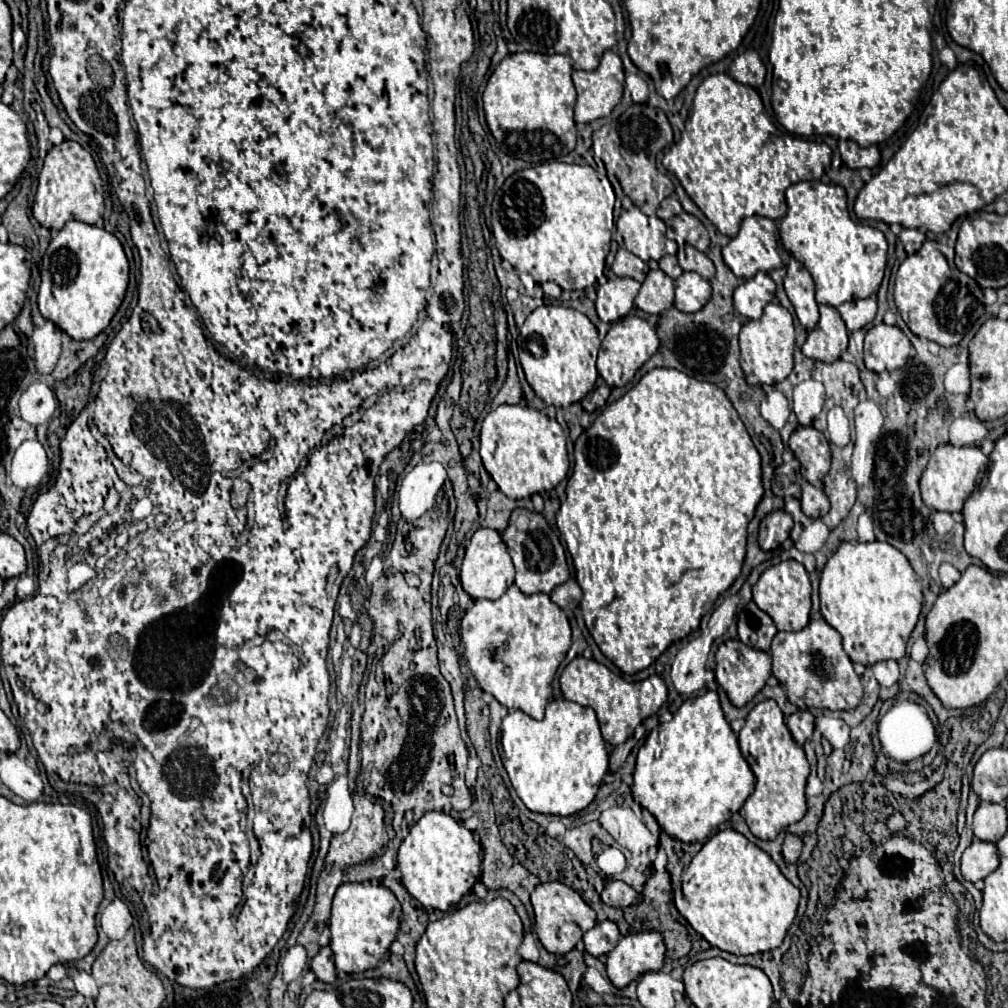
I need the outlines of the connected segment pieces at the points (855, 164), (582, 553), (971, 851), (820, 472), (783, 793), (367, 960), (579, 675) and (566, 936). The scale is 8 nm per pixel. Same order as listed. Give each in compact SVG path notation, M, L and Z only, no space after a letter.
M846 140L846 142L840 142L840 156L842 156L842 162L848 166L848 168L874 168L878 162L880 162L880 152L876 146L868 146L868 148L860 148L856 142L852 140Z
M654 368L642 376L642 380L628 390L622 398L606 406L594 424L582 432L582 436L574 444L574 472L566 486L566 504L556 514L558 530L566 542L568 552L572 554L576 580L584 590L580 608L586 620L586 628L590 630L594 642L602 650L602 654L612 660L624 674L636 674L648 668L670 644L682 640L692 630L700 626L700 620L712 610L718 596L726 592L732 582L738 578L744 556L746 556L746 528L754 518L754 510L762 500L762 474L760 474L760 454L746 432L738 412L732 402L712 382L700 382L692 376L686 376L674 368Z
M974 840L962 854L962 876L970 882L984 880L988 874L992 874L1000 864L998 848L992 842Z
M798 426L792 432L788 446L802 464L802 476L810 484L820 486L824 474L830 470L830 458L832 458L826 436L812 426Z
M764 700L752 708L746 718L746 726L742 726L740 734L742 754L748 758L756 774L756 788L748 796L742 806L742 816L750 828L750 832L760 840L774 840L780 830L798 822L806 814L806 778L810 774L810 766L806 754L784 724L784 714L774 700Z
M360 882L340 884L334 900L328 928L332 932L330 948L334 952L336 968L346 974L358 974L368 968L374 968L390 950L390 944L396 938L400 922L400 902L386 886L372 886Z
M576 656L564 668L560 676L560 688L568 700L578 702L582 706L592 706L596 710L602 736L612 746L626 742L642 720L654 716L660 710L660 706L666 702L666 696L668 696L664 680L656 674L640 682L626 682L622 676L614 674L604 664L596 660L588 660L584 656Z
M544 882L538 884L532 892L532 906L536 914L536 934L540 944L552 952L552 954L566 954L582 940L584 932L594 928L596 924L596 912L582 900L582 896L568 888L562 882Z

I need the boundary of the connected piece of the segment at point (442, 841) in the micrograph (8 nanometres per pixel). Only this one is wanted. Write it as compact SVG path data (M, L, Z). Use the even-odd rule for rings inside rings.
M426 812L404 838L398 850L398 868L402 872L402 884L422 906L446 912L480 878L480 858L482 848L464 824L444 812Z

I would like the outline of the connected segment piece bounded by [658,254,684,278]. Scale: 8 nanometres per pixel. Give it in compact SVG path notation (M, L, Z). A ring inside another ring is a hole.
M666 254L666 256L662 256L658 262L660 262L660 268L662 268L670 278L678 278L678 276L684 272L684 270L680 268L676 256L668 256L668 254Z

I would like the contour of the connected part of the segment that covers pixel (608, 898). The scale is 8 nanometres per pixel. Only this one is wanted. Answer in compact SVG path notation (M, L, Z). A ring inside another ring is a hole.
M606 882L604 890L602 890L602 902L608 906L616 906L616 908L626 908L632 904L640 904L642 894L638 894L632 886L628 886L626 882Z

